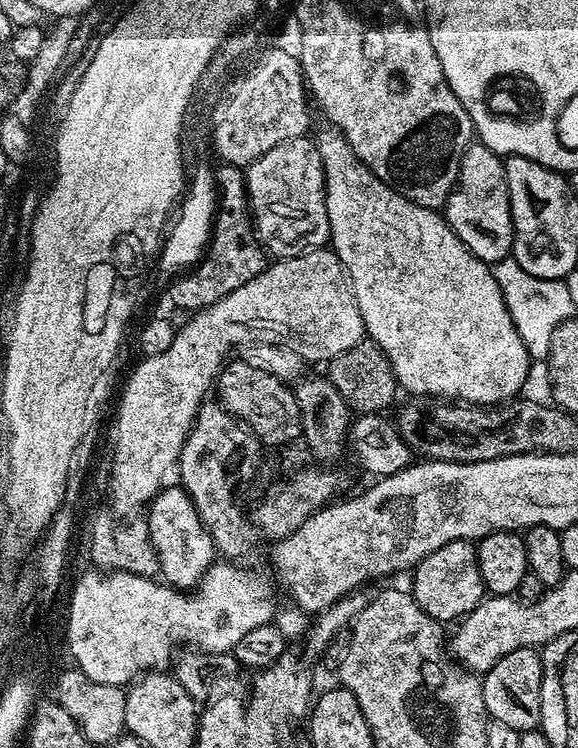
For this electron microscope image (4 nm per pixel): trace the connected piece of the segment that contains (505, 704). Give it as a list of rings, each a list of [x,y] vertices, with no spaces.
[[[534,648],[514,650],[514,654],[506,654],[502,662],[498,662],[489,672],[483,673],[484,705],[491,719],[506,722],[506,726],[514,726],[514,730],[534,732],[540,728],[540,711],[542,710],[542,674],[544,662],[541,653]]]

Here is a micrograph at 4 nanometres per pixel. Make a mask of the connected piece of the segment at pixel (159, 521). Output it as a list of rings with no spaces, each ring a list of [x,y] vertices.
[[[165,487],[156,493],[151,504],[147,505],[146,519],[150,530],[150,542],[158,554],[159,575],[163,583],[177,590],[192,590],[203,581],[218,553],[215,544],[212,543],[211,534],[204,528],[202,518],[198,518],[194,502],[185,494],[183,487],[175,487]]]

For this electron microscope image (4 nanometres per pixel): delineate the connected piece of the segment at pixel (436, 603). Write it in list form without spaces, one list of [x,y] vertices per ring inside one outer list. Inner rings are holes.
[[[470,540],[446,542],[446,546],[434,550],[434,554],[430,554],[421,564],[416,565],[416,577],[412,580],[410,595],[422,610],[426,610],[426,614],[430,614],[430,618],[441,622],[459,621],[485,599],[486,589],[478,566],[476,550],[477,545]]]

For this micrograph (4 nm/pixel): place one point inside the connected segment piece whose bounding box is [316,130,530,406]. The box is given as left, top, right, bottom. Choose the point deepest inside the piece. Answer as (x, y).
(434, 308)

